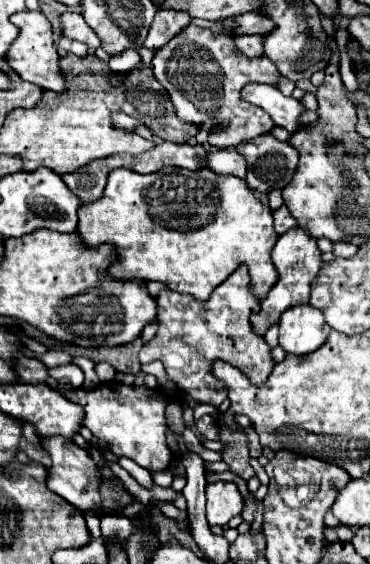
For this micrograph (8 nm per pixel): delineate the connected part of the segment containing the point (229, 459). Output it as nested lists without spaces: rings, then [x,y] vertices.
[[[217,425],[219,429],[219,441],[225,441],[225,447],[221,451],[221,459],[229,465],[229,471],[239,475],[243,481],[249,481],[255,471],[249,465],[249,439],[243,429],[233,431],[227,425]]]

